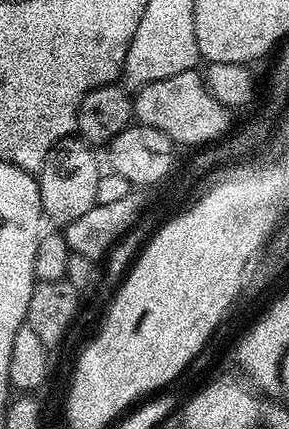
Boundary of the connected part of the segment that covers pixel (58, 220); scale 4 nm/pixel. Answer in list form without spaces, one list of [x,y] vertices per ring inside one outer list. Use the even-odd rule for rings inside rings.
[[[79,137],[59,139],[41,165],[38,172],[40,210],[43,218],[52,222],[53,228],[65,229],[97,205],[98,181],[102,168],[92,151],[95,150]]]

